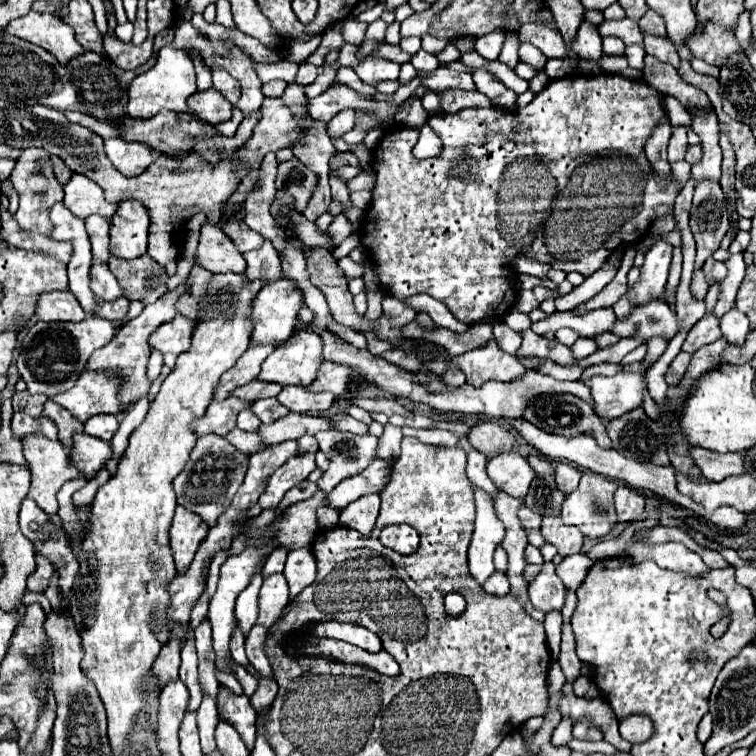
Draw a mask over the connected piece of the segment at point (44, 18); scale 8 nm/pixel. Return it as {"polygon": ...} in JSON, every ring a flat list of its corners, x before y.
{"polygon":[[30,11,26,17,14,19,4,31,34,45,40,45,60,63,68,63,68,59,86,53,86,49,74,39,72,27,50,13]]}

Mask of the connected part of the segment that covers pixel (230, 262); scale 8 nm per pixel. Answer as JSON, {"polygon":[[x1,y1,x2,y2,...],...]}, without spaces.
{"polygon":[[202,225,200,243,196,249,196,263,210,273,244,273,246,261,236,245,218,225]]}

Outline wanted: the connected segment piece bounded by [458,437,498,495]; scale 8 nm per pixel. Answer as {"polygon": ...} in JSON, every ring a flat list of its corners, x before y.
{"polygon":[[462,437,462,439,458,441,458,447,464,449,466,455,468,455,468,463,466,463,466,475,468,475,468,479,470,479,474,485,484,487,484,491,486,491,488,495,496,495,498,489,496,489,496,485,494,485,494,483,488,479,488,475,486,475,486,455,480,453,478,449,474,449,474,447,470,445,468,437]]}

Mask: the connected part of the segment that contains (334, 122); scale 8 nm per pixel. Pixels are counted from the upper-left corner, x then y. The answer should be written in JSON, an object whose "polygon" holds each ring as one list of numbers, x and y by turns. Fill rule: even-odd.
{"polygon":[[344,109,340,111,338,115,334,115,330,121,328,121,328,137,332,139,338,139,342,137,344,133,348,133,352,127,354,127,354,117,356,113,352,109]]}

